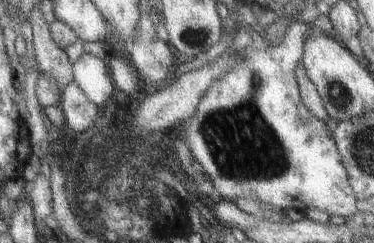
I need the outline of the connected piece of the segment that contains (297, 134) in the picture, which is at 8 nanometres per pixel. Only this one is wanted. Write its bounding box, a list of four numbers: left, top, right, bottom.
[178,21,356,217]

